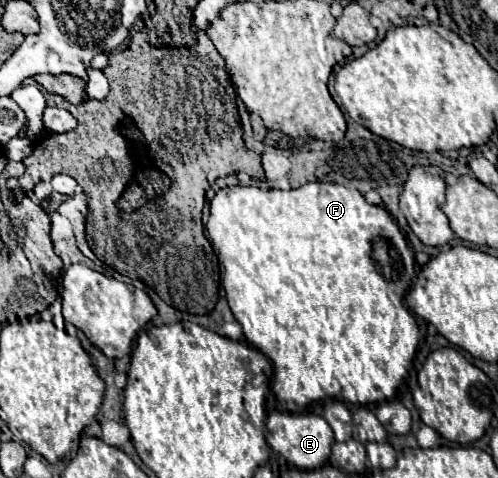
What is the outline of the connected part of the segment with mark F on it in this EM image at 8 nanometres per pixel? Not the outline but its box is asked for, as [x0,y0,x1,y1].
[206,181,420,413]

